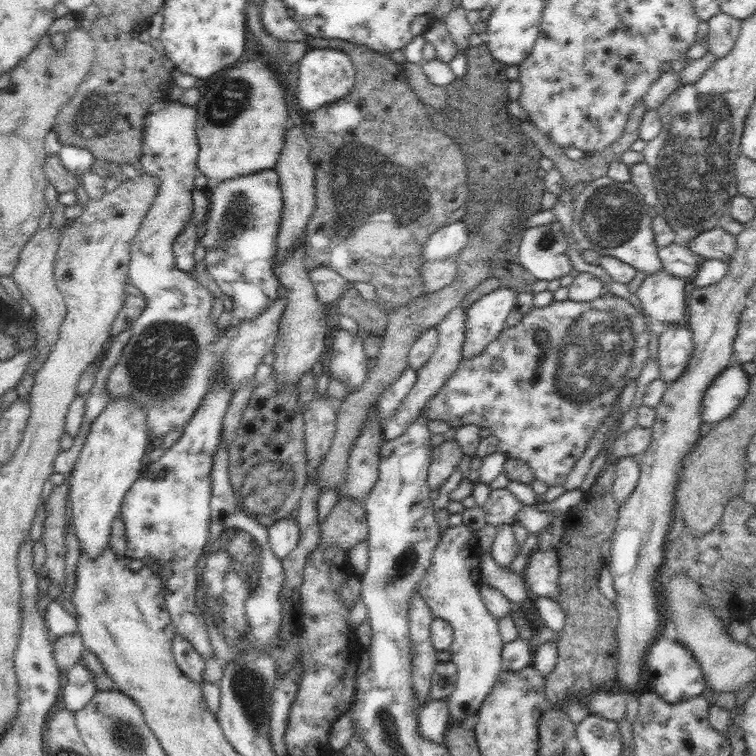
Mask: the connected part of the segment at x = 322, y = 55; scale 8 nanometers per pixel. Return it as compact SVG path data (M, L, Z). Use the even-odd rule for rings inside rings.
M316 48L316 50L310 50L302 58L298 70L300 71L300 76L298 76L298 100L300 100L302 108L312 110L312 112L320 106L346 98L356 80L356 70L352 59L348 54L338 49Z

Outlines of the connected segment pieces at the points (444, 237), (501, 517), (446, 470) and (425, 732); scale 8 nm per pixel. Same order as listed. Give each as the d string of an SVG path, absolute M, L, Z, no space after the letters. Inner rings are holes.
M468 220L446 224L431 234L429 242L423 248L423 258L426 261L437 261L440 259L454 259L460 251L468 244L469 226L464 226Z
M505 487L494 489L494 492L490 493L486 504L482 504L481 507L487 525L496 528L498 525L514 524L516 514L520 512L523 505L523 502L510 492L510 487L508 487L508 490Z
M445 440L433 447L432 458L427 476L427 483L431 490L440 489L440 486L450 478L456 467L464 466L465 457L462 448L455 440Z
M448 698L430 699L419 712L417 730L425 740L443 744L450 721Z

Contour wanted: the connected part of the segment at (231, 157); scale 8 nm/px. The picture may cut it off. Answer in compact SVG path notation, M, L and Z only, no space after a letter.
M258 59L238 62L217 75L201 96L197 105L196 134L199 142L197 168L206 176L210 185L222 184L224 180L256 174L266 169L274 169L285 145L285 132L291 120L288 104L284 98L284 88L276 78L276 69L268 60Z

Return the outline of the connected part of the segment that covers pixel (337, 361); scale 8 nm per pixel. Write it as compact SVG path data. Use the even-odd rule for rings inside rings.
M339 328L334 331L329 371L334 380L342 380L346 384L348 393L361 388L371 369L368 367L369 357L364 352L363 340L361 331L358 334Z

